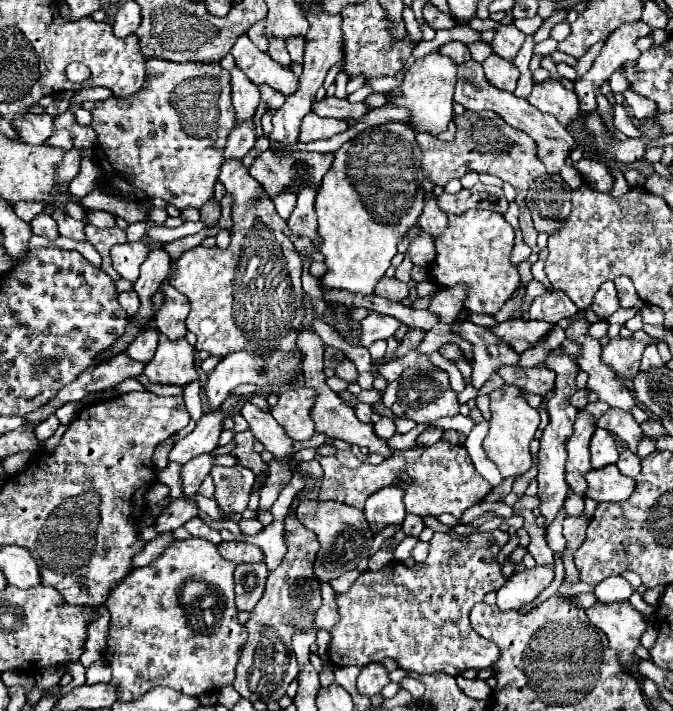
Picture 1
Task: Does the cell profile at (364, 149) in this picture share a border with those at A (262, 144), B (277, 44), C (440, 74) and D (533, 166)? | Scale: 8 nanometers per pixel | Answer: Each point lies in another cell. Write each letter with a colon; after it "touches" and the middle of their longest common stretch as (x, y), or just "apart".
A: apart
B: apart
C: touches (412, 126)
D: touches (422, 153)

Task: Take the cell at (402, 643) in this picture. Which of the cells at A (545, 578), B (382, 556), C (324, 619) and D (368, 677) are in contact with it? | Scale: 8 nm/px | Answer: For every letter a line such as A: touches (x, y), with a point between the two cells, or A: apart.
A: touches (502, 585)
B: touches (378, 569)
C: touches (337, 611)
D: touches (368, 663)

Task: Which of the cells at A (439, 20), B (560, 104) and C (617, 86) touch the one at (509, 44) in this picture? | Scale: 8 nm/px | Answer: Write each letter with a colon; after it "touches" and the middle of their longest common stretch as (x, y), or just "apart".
A: apart
B: apart
C: apart

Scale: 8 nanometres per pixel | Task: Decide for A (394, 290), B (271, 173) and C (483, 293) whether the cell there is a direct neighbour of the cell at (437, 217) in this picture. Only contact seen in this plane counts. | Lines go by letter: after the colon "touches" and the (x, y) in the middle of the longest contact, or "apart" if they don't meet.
A: apart
B: apart
C: touches (445, 228)

